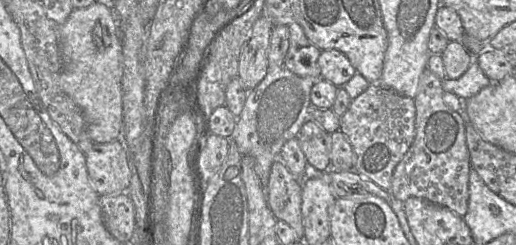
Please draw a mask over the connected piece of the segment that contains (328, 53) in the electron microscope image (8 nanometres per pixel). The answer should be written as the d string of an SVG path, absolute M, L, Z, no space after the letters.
M323 50L318 58L321 78L337 87L343 87L356 74L356 69L341 51Z

